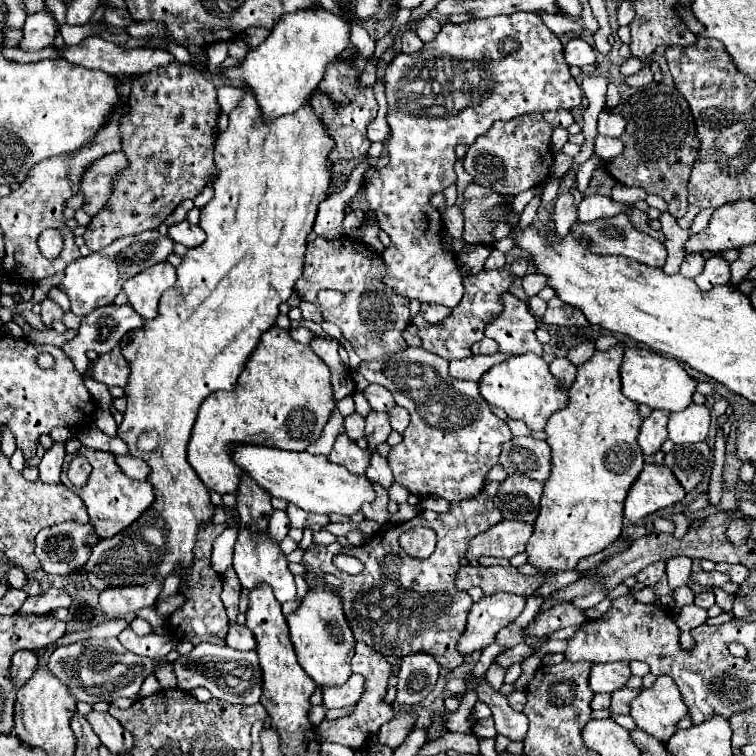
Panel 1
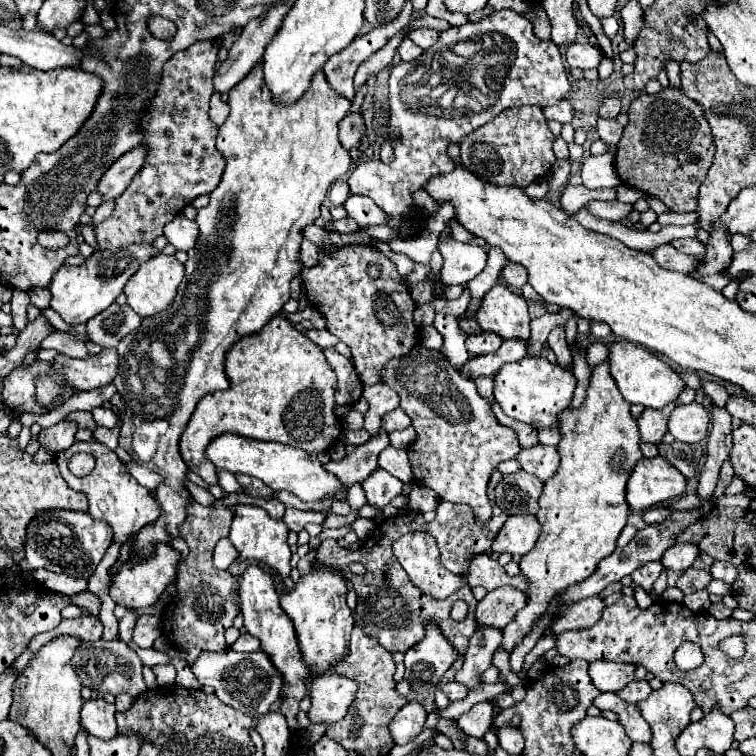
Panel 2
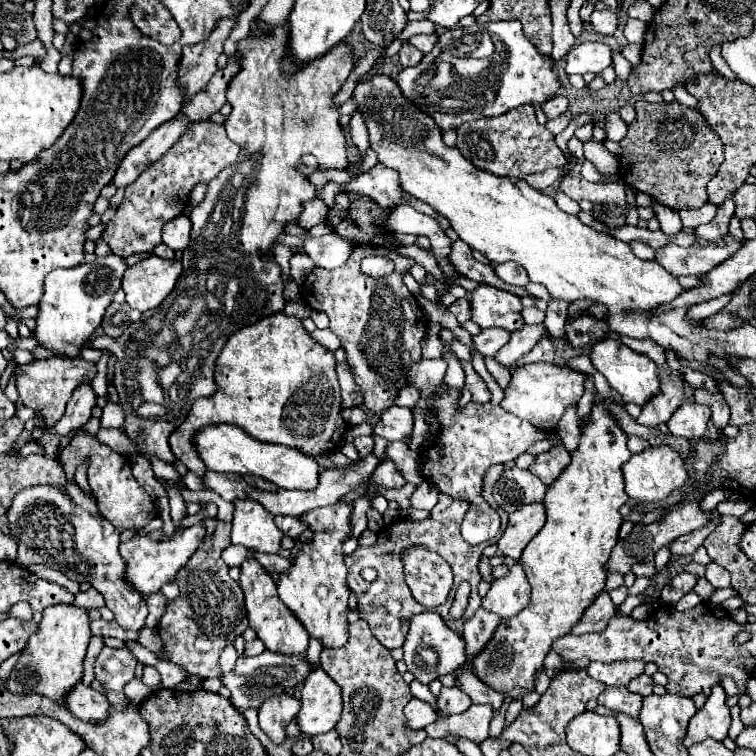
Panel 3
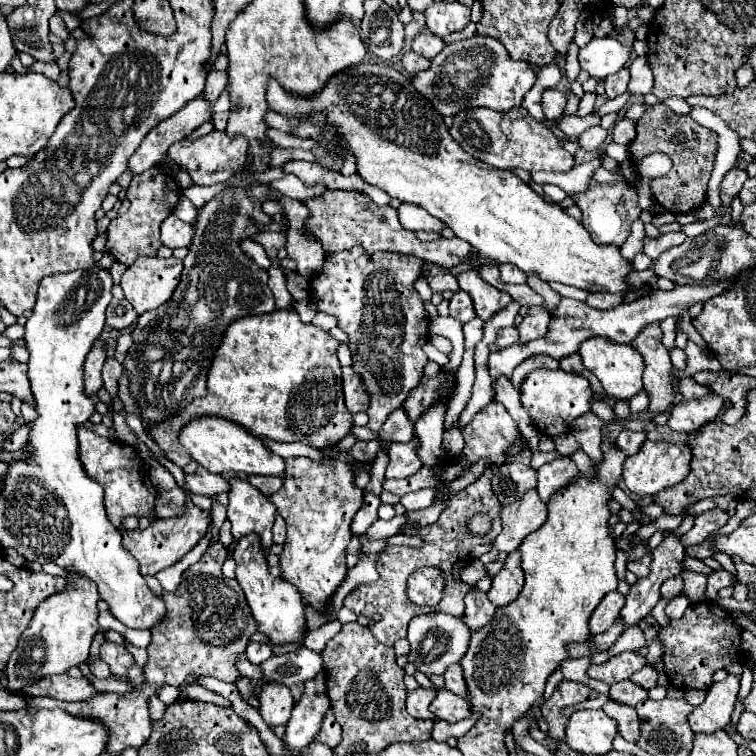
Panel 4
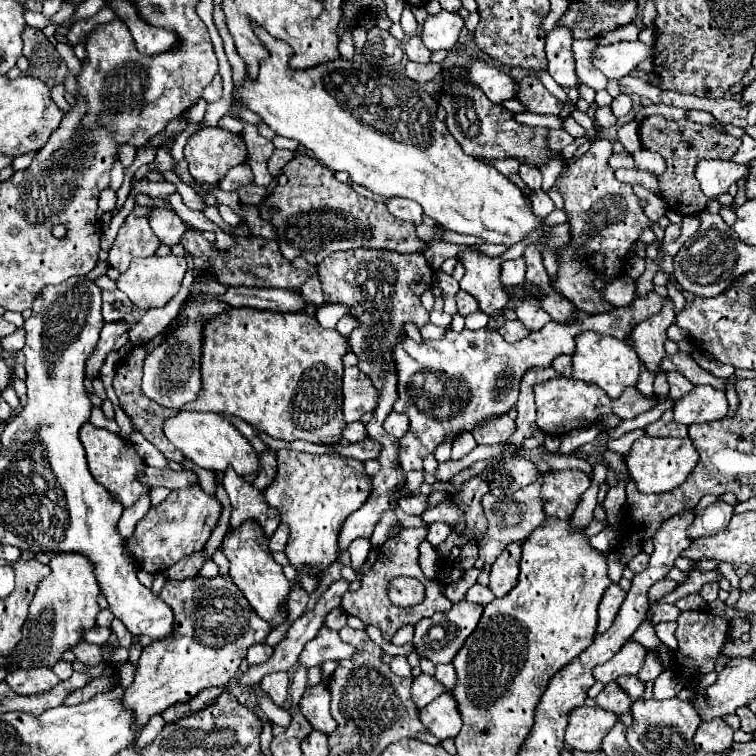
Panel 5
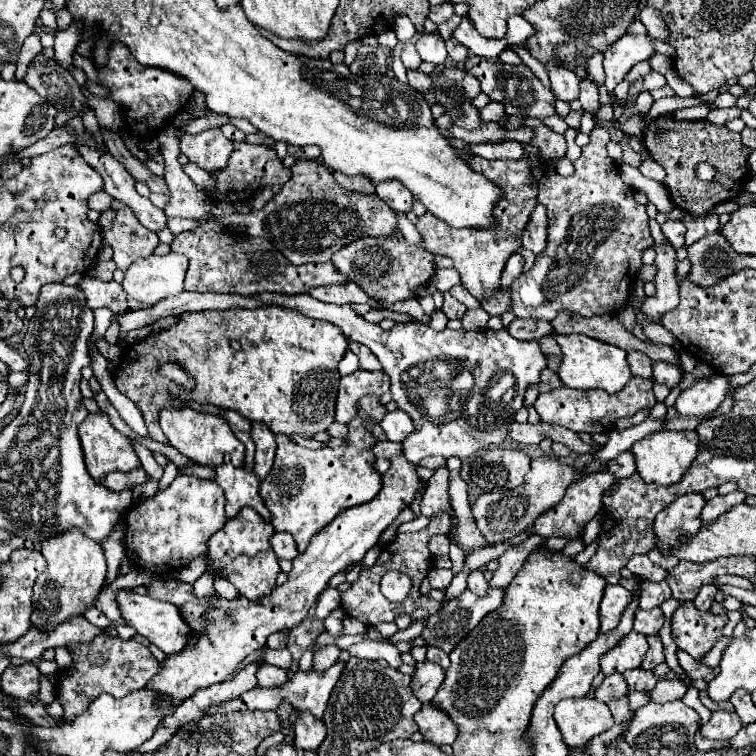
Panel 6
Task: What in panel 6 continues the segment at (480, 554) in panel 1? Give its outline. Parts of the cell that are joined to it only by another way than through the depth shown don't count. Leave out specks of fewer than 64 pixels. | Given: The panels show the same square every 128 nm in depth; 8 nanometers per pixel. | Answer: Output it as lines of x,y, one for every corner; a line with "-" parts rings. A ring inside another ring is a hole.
540,456
540,458
532,460
532,468
530,468
524,484
520,484
520,488
512,488
512,492
480,494
476,498
476,502
472,504
472,514
476,518
478,530
486,538
488,546
512,540
512,538
520,536
522,532
526,532
534,524
536,516
540,516
540,512
546,512
548,508
552,508
552,504
556,504
556,500
560,500
560,496
564,496
564,488
572,480
576,480
580,474
582,474
580,470
558,462
558,458
554,458
554,456

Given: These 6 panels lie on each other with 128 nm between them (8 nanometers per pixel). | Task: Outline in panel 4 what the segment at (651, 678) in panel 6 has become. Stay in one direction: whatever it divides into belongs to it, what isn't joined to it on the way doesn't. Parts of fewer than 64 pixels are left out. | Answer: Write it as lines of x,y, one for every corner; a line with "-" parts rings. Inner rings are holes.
624,680
620,684
612,684
610,686
610,692
608,692
610,700
618,702
618,704
626,704
626,706
636,706
638,702
646,700
648,698
648,692
640,686
636,686
634,682
630,680

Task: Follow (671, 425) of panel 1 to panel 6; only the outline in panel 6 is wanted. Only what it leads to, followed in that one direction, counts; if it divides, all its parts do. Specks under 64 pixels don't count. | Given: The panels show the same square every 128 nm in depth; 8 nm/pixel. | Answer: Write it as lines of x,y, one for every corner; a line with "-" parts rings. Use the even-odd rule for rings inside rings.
714,372
710,378
698,380
692,388
682,390
676,400
676,410
680,416
698,416
702,420
712,418
712,414
726,400
730,390
730,378

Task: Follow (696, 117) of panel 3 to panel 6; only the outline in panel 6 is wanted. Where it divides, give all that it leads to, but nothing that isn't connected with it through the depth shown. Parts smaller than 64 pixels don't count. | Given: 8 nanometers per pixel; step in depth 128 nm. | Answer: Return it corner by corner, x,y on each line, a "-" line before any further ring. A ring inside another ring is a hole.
660,116
654,122
650,122
650,126
644,130
642,142
650,152
650,156
666,170
666,178
662,184
668,188
670,200
674,202
676,208
680,208
690,216
704,216
716,204
732,200
742,190
742,184
748,180
746,160
750,148
742,144
740,134
730,132
726,126
716,126
708,120
678,122
-
698,162
710,162
712,166
716,166
718,178
712,184
696,180
694,168

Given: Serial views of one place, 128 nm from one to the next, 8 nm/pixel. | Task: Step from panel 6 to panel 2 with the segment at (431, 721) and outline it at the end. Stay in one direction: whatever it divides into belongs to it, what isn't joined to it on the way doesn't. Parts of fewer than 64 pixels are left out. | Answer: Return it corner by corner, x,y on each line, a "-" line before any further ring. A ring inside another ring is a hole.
448,682
448,684
442,686
442,692
444,692
450,700
462,700
462,698
466,698
468,688
464,688
464,684
460,684
460,682

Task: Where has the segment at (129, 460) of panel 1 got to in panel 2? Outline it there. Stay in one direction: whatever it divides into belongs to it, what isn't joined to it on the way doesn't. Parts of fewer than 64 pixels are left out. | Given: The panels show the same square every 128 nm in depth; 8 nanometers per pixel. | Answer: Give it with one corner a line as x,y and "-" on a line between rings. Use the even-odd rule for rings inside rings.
130,462
130,464
126,464
126,470
128,470
142,486
152,488
152,490
154,490
154,488
160,484
160,480
162,480
156,472
152,472
150,468
142,466
140,462

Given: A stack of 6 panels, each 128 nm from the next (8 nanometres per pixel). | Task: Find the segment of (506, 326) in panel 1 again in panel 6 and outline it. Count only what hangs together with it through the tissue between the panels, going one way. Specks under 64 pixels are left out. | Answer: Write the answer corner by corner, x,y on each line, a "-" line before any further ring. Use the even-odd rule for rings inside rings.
526,120
524,124
536,130
534,140
526,144
528,158
526,160
484,160
484,158
470,158
468,164
498,184
504,192
504,200
496,206
496,220
500,220
500,228
496,232
476,232
474,228
454,230
448,228
442,220
436,220
430,212
418,218
416,228
424,238
424,248
432,254
444,254
454,260
454,268
462,276
462,286
478,300
488,300
500,290
500,276
506,266
506,260
514,254
520,246
520,234
526,228
532,210
536,208
538,200
538,180
542,178
542,162
546,158
562,158
566,154
566,140
562,134
548,130
540,120

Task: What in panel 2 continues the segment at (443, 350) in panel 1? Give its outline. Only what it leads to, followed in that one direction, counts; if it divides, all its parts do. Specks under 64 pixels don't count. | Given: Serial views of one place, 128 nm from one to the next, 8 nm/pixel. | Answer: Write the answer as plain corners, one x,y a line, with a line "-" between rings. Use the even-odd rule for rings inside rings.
462,314
462,316
458,318
458,324
460,324
460,330
462,330
466,336
472,336
472,334
480,334
480,332
482,332
476,316
466,316
466,314
-
426,326
426,328
422,328
422,332
420,332
420,340
422,340
422,344
424,346
428,346
428,348
432,348
432,350
442,350
442,346
444,346
444,338
442,338
442,334
434,328
434,326

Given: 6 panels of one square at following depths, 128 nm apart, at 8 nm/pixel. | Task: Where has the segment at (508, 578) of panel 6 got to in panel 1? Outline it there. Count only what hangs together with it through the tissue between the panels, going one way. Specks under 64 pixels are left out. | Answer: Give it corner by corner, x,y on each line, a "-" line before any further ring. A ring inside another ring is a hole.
500,592
496,596
484,596
480,602
472,604
466,630
458,640
458,650
466,656
490,646
498,630
502,630
520,616
524,604
526,598
506,592

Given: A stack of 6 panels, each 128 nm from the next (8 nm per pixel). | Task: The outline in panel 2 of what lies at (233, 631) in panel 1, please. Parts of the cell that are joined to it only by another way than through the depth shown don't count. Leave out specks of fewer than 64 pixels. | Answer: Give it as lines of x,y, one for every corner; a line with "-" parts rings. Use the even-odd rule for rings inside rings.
242,634
230,648
236,652
252,652
252,650
258,650
260,644
252,634

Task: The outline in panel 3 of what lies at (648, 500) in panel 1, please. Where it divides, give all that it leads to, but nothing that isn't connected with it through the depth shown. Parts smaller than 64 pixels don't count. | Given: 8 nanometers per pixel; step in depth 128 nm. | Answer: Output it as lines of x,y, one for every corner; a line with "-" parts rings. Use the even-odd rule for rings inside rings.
664,446
664,448
648,448
648,450
640,452
640,454
632,454
632,458
622,466
622,472
624,472
624,480
626,480
626,494
636,502
660,502
660,500
666,500
674,490
682,488
684,482
688,480
684,462
668,446

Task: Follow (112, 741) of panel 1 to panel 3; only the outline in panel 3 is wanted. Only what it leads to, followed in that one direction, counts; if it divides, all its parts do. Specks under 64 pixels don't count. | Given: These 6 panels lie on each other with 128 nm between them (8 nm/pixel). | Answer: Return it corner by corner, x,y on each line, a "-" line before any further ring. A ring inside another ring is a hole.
76,684
72,694
68,694
68,708
84,722
102,724
108,718
110,702
102,690

